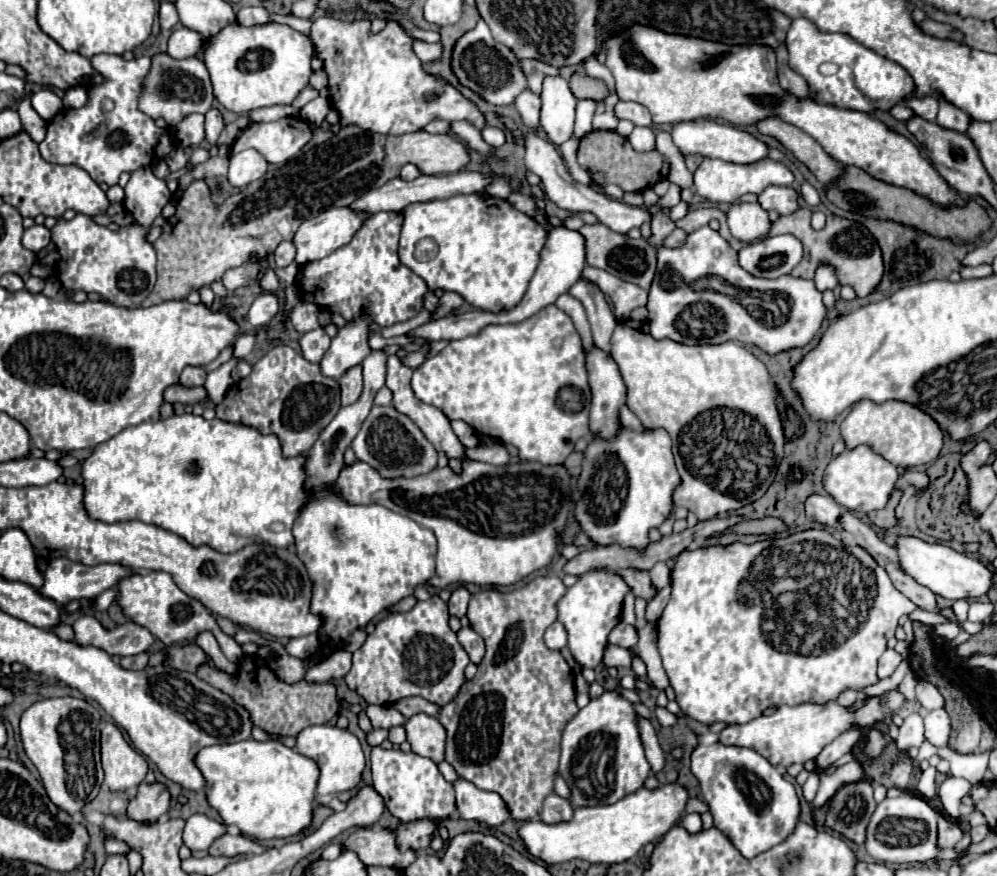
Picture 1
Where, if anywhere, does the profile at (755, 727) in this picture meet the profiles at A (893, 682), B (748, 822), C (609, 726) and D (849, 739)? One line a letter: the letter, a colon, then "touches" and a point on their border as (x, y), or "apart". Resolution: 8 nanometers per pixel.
A: touches (884, 693)
B: touches (748, 747)
C: apart
D: touches (837, 737)

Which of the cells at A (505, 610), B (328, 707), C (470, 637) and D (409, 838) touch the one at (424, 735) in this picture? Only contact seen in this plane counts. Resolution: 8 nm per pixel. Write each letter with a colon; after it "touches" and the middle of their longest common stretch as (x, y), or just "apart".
A: touches (446, 736)
B: apart
C: apart
D: apart

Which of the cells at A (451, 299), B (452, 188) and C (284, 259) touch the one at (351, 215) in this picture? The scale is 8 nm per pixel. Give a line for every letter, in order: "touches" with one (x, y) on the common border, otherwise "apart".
A: apart
B: touches (361, 209)
C: touches (295, 247)

